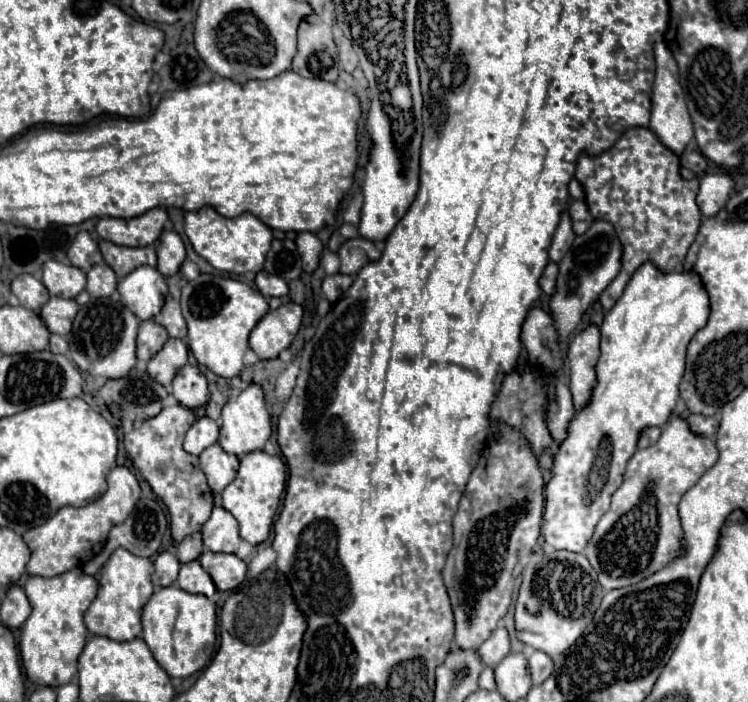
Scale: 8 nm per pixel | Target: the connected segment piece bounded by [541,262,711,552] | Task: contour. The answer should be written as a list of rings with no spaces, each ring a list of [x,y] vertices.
[[[645,262],[637,268],[637,272],[631,276],[631,280],[627,282],[625,286],[625,292],[621,294],[621,298],[615,302],[615,306],[605,314],[603,318],[603,324],[601,324],[601,356],[599,356],[599,362],[597,362],[597,386],[593,390],[593,396],[591,396],[591,402],[579,410],[575,414],[575,418],[571,420],[569,424],[569,436],[563,440],[563,444],[559,446],[557,454],[553,456],[553,478],[549,480],[547,488],[545,488],[545,514],[543,514],[543,526],[541,526],[541,534],[545,538],[545,542],[549,546],[553,546],[555,550],[569,550],[569,552],[583,552],[589,538],[593,536],[595,532],[595,526],[599,522],[599,518],[607,512],[609,508],[609,502],[611,502],[611,496],[613,492],[619,488],[619,484],[623,482],[623,474],[625,474],[625,466],[629,462],[629,458],[635,454],[637,450],[637,440],[639,440],[639,432],[645,428],[645,426],[663,426],[667,424],[667,420],[671,418],[675,406],[677,406],[677,398],[679,398],[679,382],[683,378],[683,372],[685,372],[685,352],[687,352],[687,344],[691,342],[691,338],[695,336],[697,330],[701,330],[707,320],[709,320],[709,296],[707,296],[707,288],[703,288],[703,280],[697,272],[687,272],[687,270],[681,270],[681,272],[663,272],[659,270],[655,264],[651,262]]]

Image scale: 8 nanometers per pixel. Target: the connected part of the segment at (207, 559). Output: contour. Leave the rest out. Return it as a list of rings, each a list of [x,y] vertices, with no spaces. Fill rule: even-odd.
[[[205,550],[199,556],[199,562],[215,580],[217,590],[235,590],[245,580],[247,566],[235,554],[215,554]]]

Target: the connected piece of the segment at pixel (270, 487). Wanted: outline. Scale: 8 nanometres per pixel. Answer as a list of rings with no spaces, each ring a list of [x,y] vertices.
[[[255,450],[241,458],[237,478],[231,484],[227,484],[227,488],[223,490],[223,508],[237,518],[241,538],[251,542],[253,546],[269,538],[273,518],[286,487],[286,471],[287,466],[281,457],[271,456],[263,450]]]

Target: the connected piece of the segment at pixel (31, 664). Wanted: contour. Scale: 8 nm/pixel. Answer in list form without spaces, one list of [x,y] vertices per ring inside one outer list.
[[[73,568],[51,578],[29,576],[25,594],[33,608],[31,616],[21,628],[19,640],[25,674],[31,682],[41,686],[63,686],[77,674],[77,658],[83,652],[87,638],[83,614],[97,596],[97,580],[85,574],[81,568]]]

